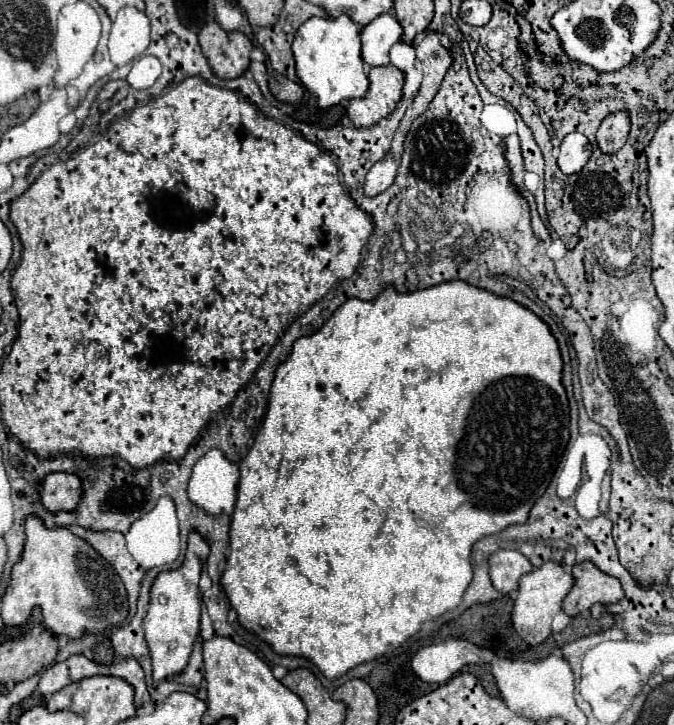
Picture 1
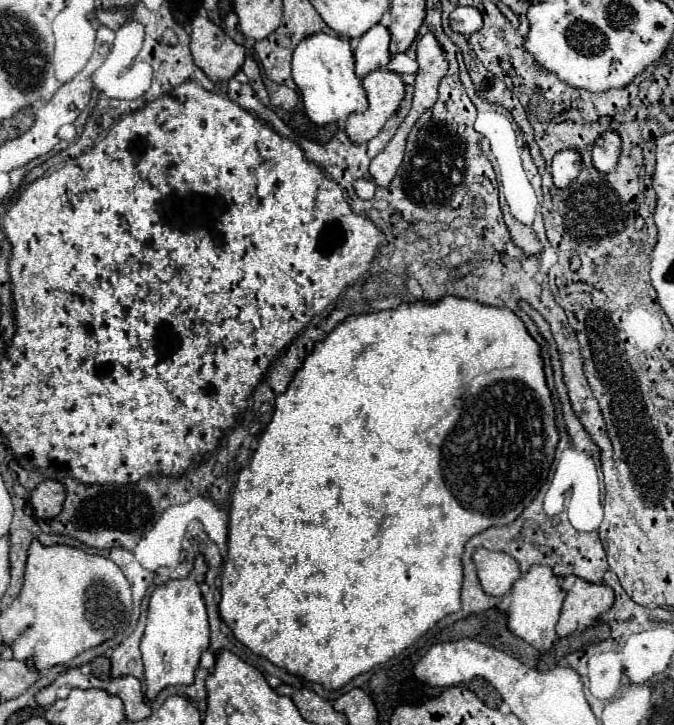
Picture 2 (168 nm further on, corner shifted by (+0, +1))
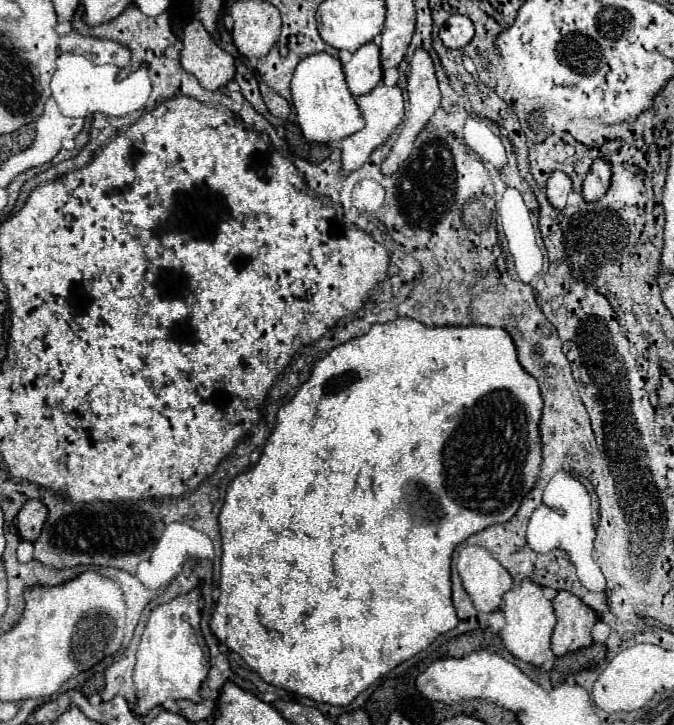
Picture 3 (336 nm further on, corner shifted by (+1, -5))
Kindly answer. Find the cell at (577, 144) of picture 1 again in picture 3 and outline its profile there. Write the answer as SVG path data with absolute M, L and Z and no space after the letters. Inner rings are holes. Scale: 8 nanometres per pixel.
M553 172L547 180L547 200L555 210L563 210L567 196L571 192L571 180L563 172Z

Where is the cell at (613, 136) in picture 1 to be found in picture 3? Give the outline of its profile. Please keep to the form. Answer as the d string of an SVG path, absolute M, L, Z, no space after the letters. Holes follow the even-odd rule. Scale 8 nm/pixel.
M597 158L583 182L583 190L581 190L583 200L585 202L599 200L609 190L609 184L611 184L611 166L607 160Z

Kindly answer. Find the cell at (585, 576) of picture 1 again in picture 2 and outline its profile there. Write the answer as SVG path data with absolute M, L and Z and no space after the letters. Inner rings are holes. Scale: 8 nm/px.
M566 576L562 582L566 590L560 620L556 624L558 636L568 636L574 630L584 630L614 604L614 590L606 584L592 584L582 578Z

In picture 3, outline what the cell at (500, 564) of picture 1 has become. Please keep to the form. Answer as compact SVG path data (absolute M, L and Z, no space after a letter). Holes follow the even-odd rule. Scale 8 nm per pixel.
M465 546L459 550L457 572L479 612L499 610L503 594L513 588L509 572L481 546Z

